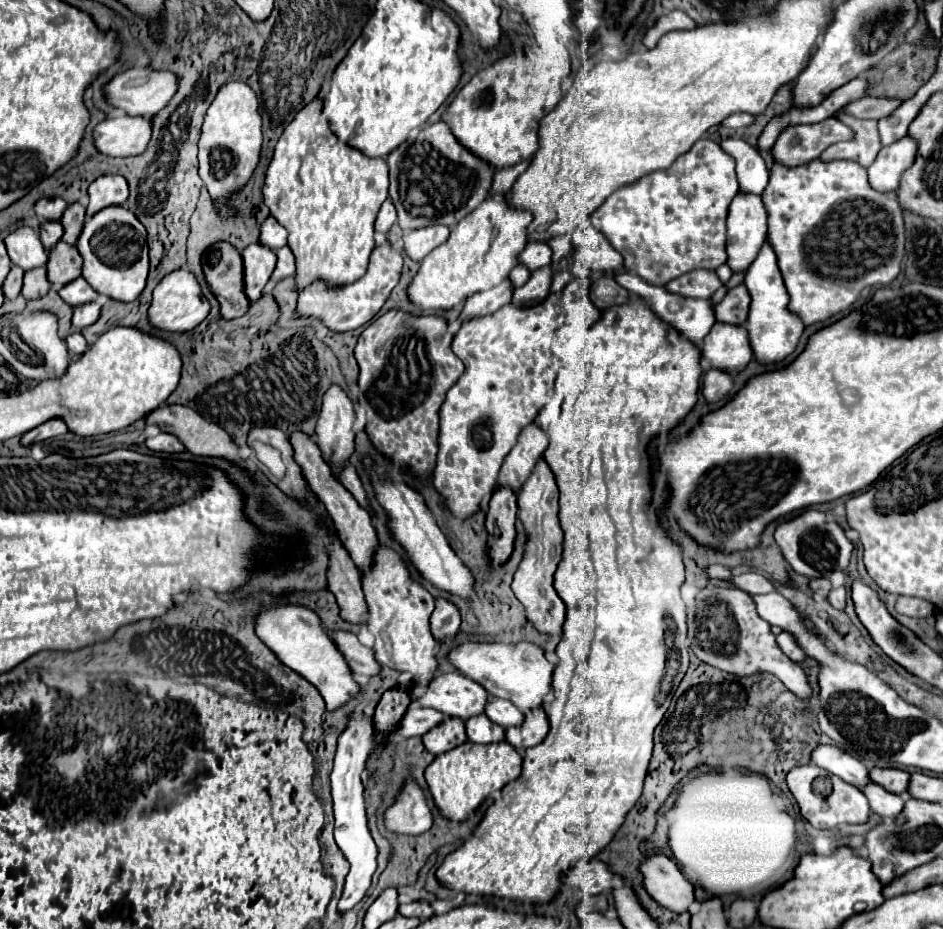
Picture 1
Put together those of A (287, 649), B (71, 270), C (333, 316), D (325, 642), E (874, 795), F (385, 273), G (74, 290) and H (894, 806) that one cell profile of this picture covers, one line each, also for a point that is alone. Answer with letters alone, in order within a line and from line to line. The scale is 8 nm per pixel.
A D
B
C F
E H
G

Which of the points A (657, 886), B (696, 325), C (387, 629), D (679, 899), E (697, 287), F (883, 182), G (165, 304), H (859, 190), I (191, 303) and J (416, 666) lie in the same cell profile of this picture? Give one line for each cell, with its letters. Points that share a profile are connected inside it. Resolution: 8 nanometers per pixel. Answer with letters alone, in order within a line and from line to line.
A D
B
C J
E
F
G I
H

